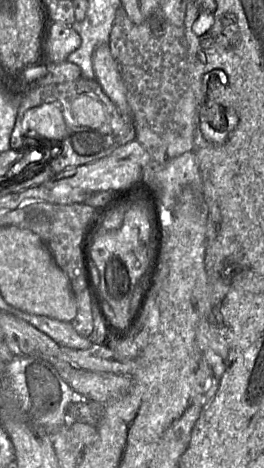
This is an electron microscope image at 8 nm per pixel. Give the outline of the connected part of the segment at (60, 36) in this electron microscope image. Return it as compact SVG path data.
M53 22L48 35L45 63L61 63L81 44L78 32L61 22Z

